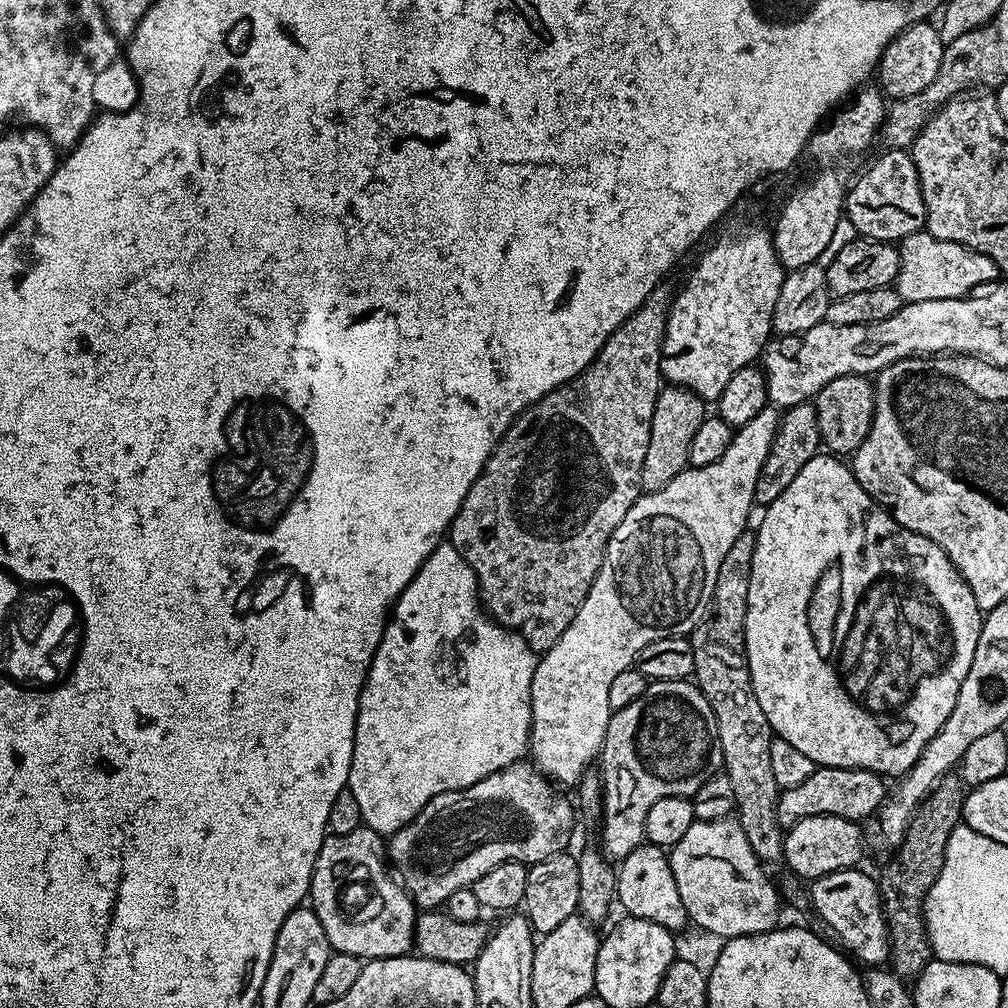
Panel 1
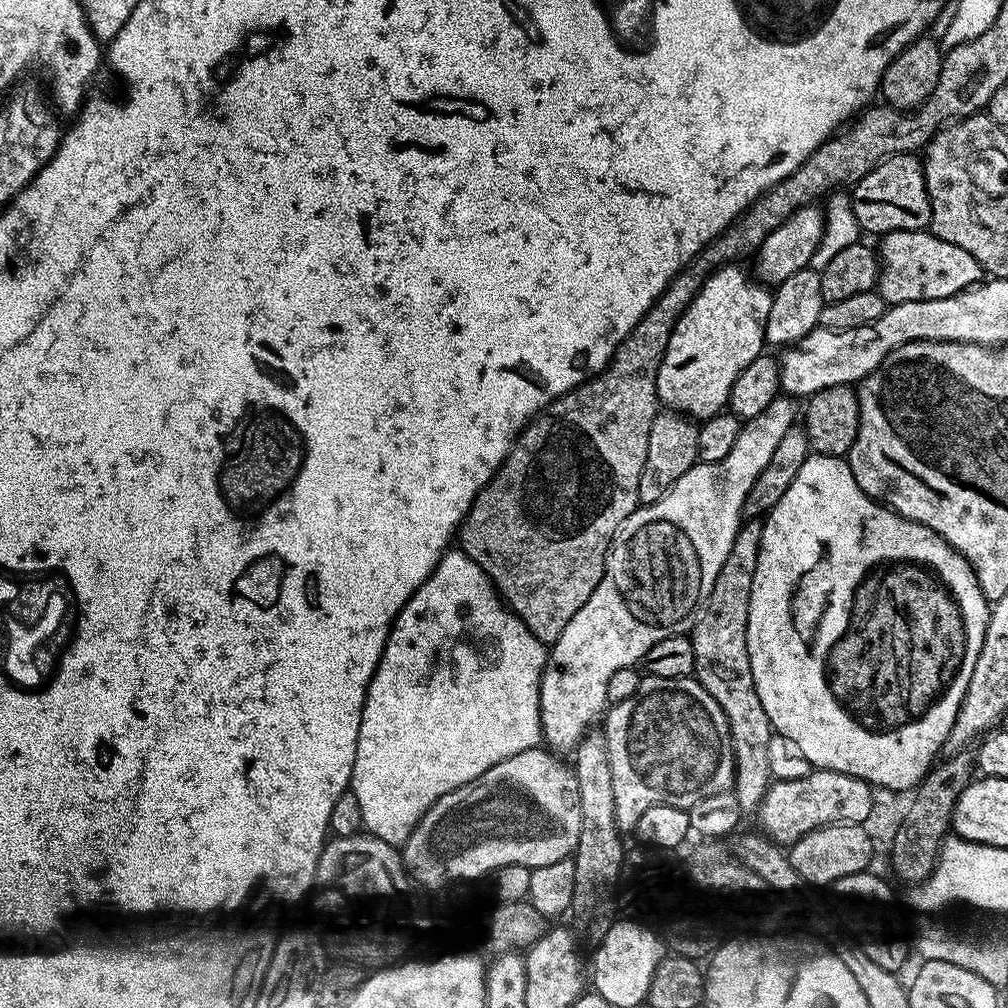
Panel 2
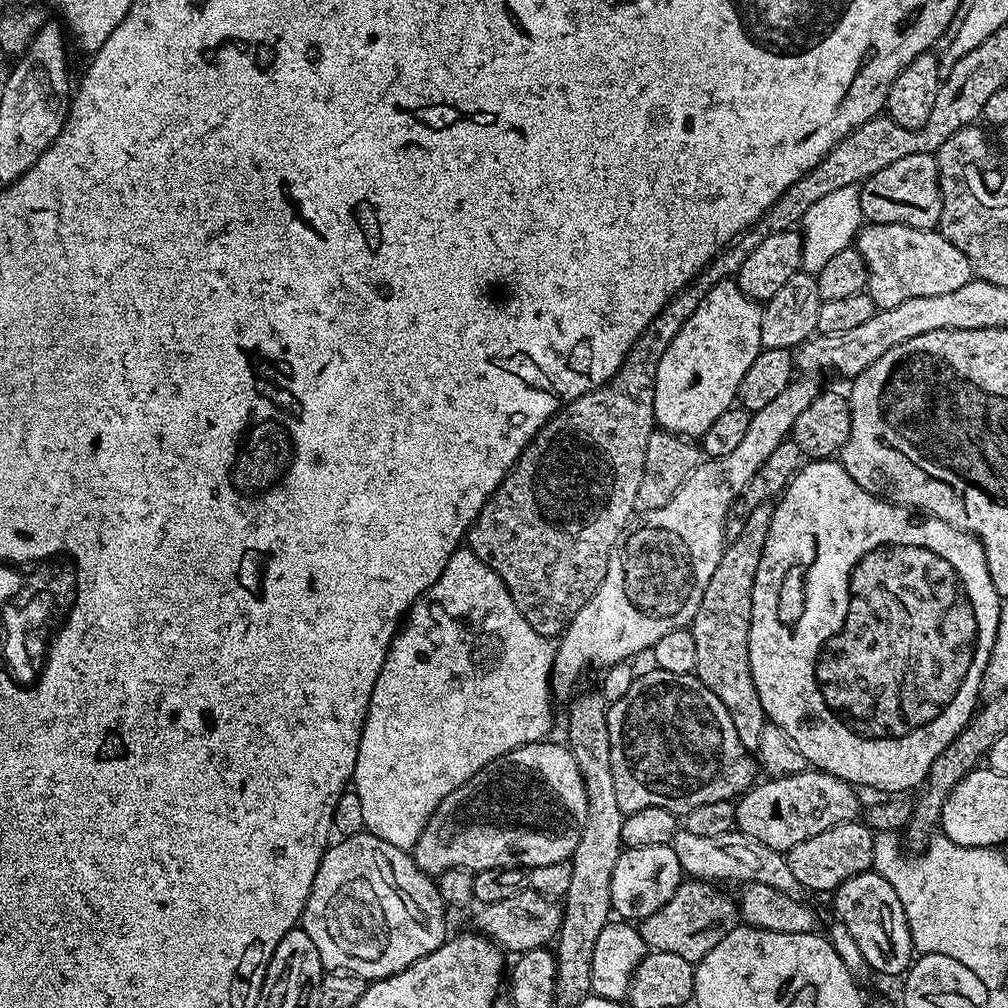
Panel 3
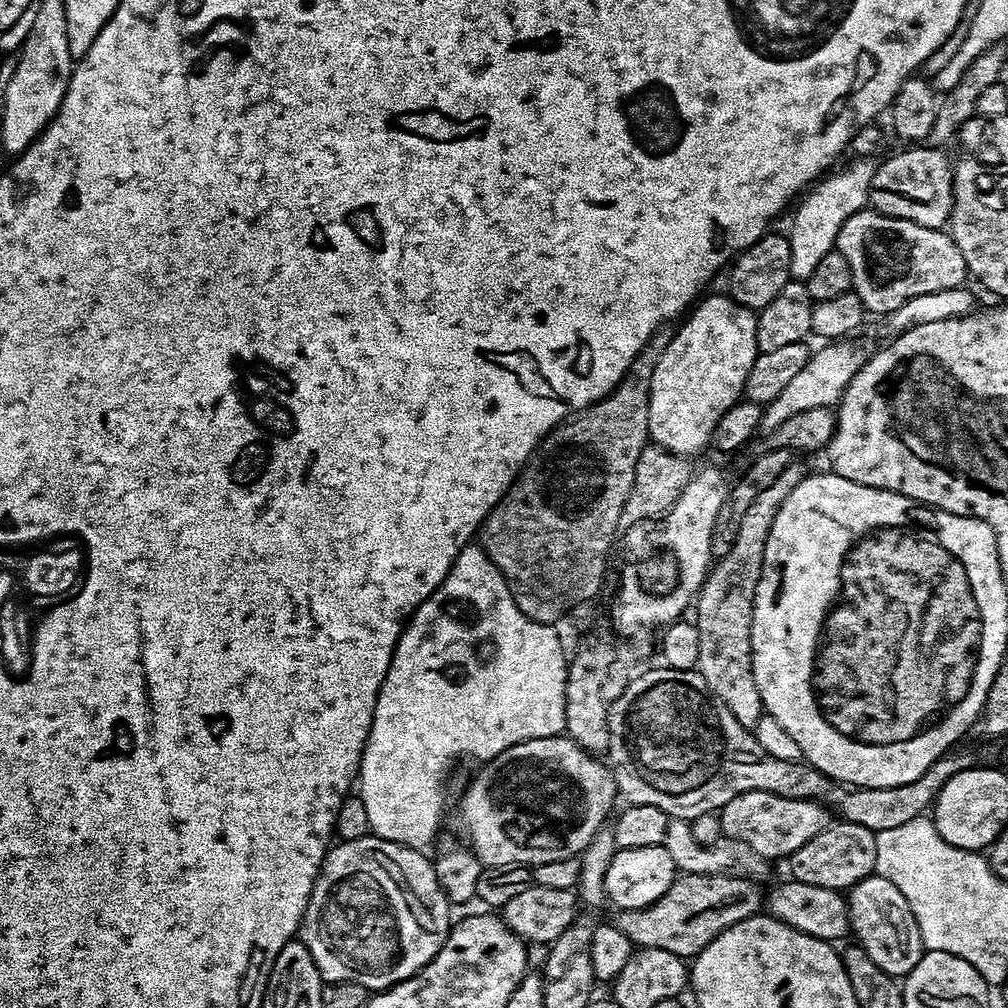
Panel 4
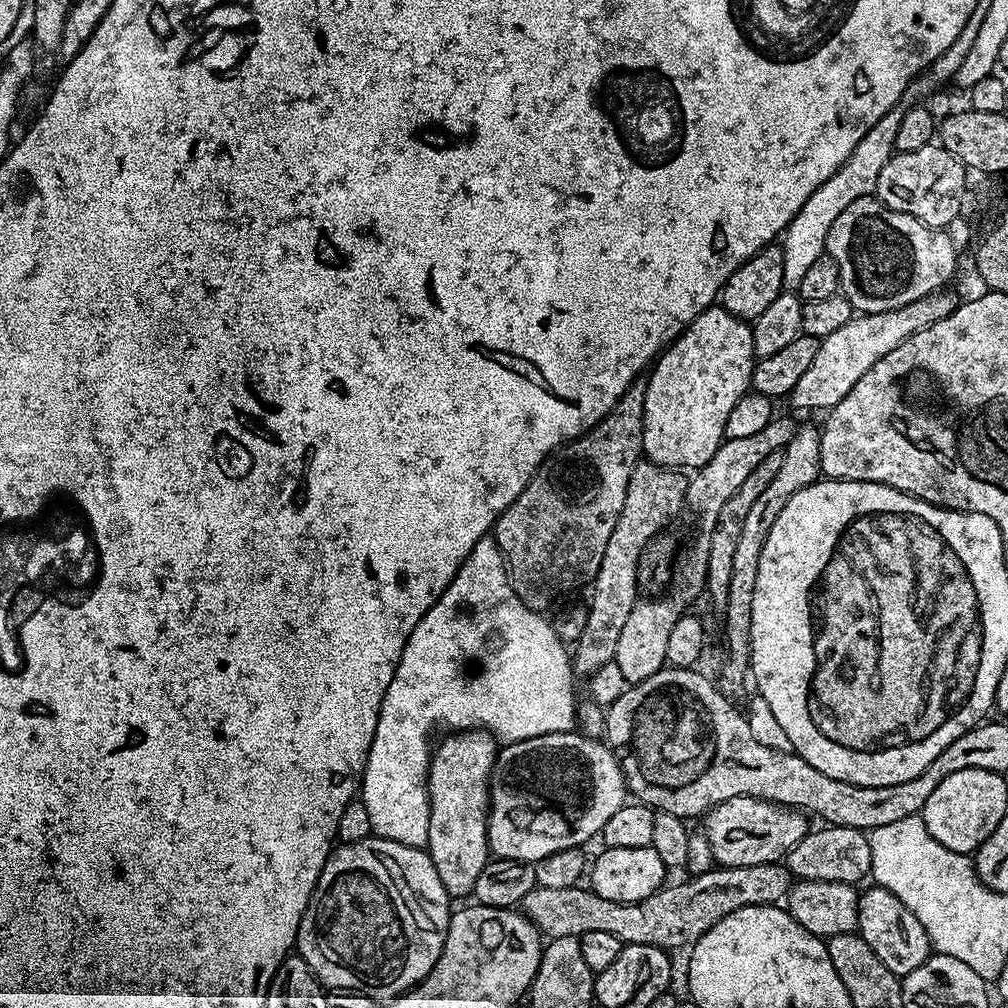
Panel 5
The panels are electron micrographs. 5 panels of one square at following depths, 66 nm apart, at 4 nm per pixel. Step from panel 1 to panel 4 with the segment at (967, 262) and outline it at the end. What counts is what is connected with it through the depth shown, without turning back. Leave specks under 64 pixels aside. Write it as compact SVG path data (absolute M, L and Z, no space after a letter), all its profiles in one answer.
M864 207L842 224L835 251L846 258L852 275L852 291L862 298L869 313L887 314L898 310L918 294L961 287L969 279L962 250L954 246L947 231L918 226L909 220L887 216Z

